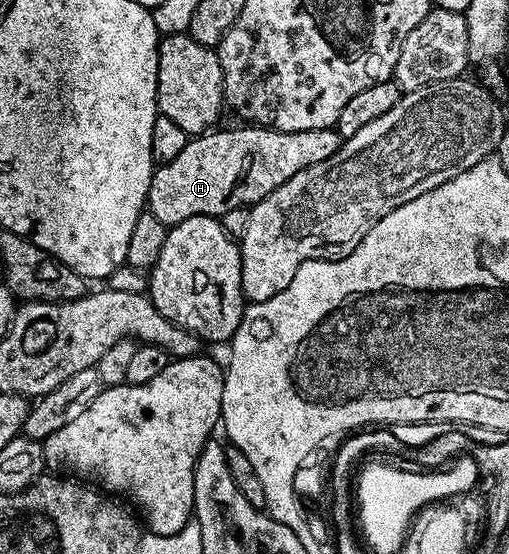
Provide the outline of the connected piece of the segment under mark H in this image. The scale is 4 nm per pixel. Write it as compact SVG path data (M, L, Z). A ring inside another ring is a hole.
M257 125L238 126L242 127L234 127L231 131L214 129L205 135L191 138L177 157L172 157L172 161L161 164L155 170L150 179L146 207L156 217L156 221L165 223L167 228L172 228L180 221L188 221L188 217L197 215L220 217L228 213L228 209L250 207L268 197L268 193L272 193L280 185L284 185L284 181L296 177L296 173L320 161L328 161L328 157L339 151L344 142L334 127L307 131L276 131L272 127Z

